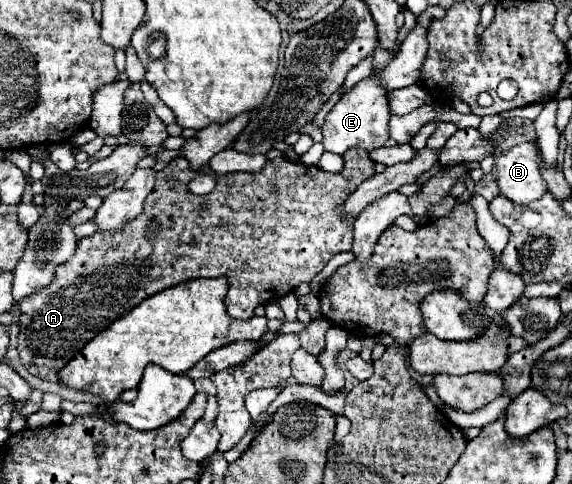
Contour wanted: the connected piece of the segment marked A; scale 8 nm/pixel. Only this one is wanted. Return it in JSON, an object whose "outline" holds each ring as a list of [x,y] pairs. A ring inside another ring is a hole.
{"outline":[[[352,148],[344,156],[344,170],[340,174],[328,174],[318,166],[306,166],[292,160],[268,160],[262,172],[230,172],[218,176],[210,166],[198,172],[188,170],[184,156],[176,156],[170,164],[156,174],[156,188],[148,194],[144,202],[144,212],[136,216],[122,232],[96,232],[94,236],[82,238],[76,252],[68,264],[56,268],[52,284],[36,296],[26,296],[20,302],[20,334],[18,352],[24,368],[42,378],[58,380],[58,370],[76,356],[86,342],[90,342],[98,332],[108,328],[114,320],[130,312],[142,300],[194,278],[228,278],[230,292],[226,298],[226,312],[230,318],[248,320],[254,316],[258,304],[268,304],[280,300],[284,294],[296,290],[300,282],[310,282],[332,256],[352,250],[352,226],[344,222],[342,204],[346,196],[356,190],[366,178],[376,174],[374,160],[362,148]],[[198,174],[212,174],[216,188],[212,194],[196,196],[184,184]],[[166,180],[176,180],[176,186],[168,186]],[[156,218],[160,222],[160,234],[154,240],[146,240],[146,222]]]}

